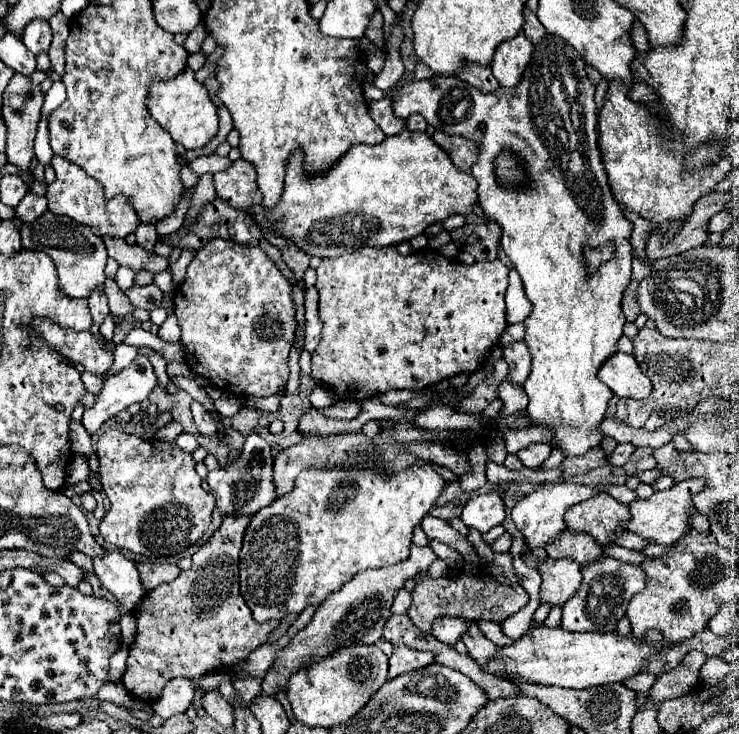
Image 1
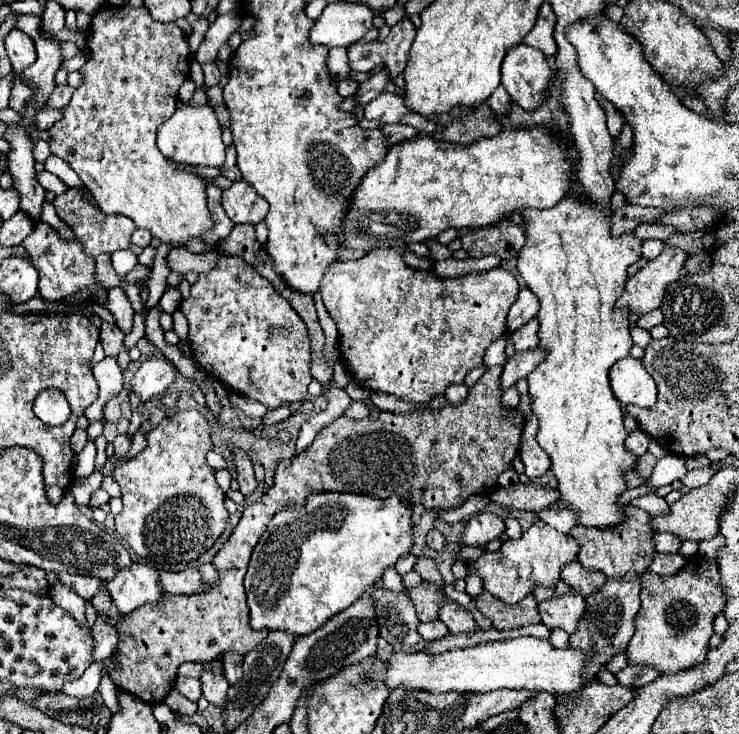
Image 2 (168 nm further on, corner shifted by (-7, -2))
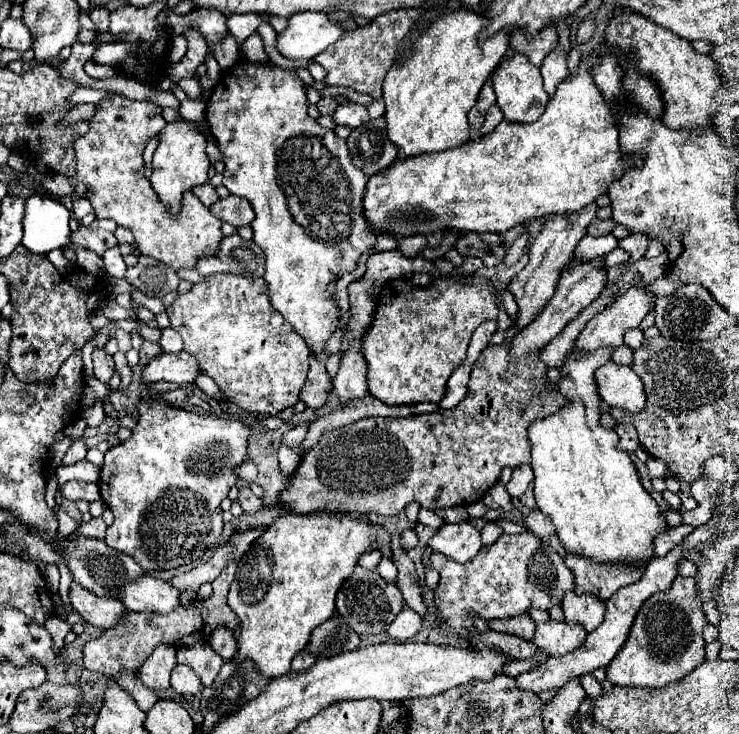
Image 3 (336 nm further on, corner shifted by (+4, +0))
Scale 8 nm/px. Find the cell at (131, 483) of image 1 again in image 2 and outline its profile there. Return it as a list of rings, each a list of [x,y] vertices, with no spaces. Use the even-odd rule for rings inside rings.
[[[184,410],[164,418],[146,436],[148,446],[132,460],[118,464],[112,472],[120,486],[124,510],[116,516],[116,534],[140,556],[152,562],[192,562],[202,556],[226,530],[230,514],[224,508],[224,492],[216,482],[214,470],[206,462],[206,452],[214,450],[208,420],[198,410]]]

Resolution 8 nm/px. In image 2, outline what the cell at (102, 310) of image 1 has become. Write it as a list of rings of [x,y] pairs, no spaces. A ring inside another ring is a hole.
[[[102,322],[102,328],[100,328],[100,342],[102,342],[102,346],[104,346],[106,356],[116,358],[118,352],[122,350],[122,346],[124,346],[124,334],[120,332],[118,326],[112,326],[112,324]]]

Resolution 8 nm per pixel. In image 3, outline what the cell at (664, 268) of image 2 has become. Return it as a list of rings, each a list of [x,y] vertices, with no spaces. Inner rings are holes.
[[[633,286],[629,288],[625,294],[621,294],[613,304],[609,304],[603,312],[599,312],[597,316],[593,316],[587,326],[581,330],[577,342],[575,342],[575,348],[577,350],[583,350],[583,352],[591,352],[591,350],[597,350],[601,346],[611,346],[611,348],[617,348],[623,344],[623,334],[631,328],[637,328],[639,322],[653,310],[653,302],[655,302],[655,296],[645,288],[645,286]]]

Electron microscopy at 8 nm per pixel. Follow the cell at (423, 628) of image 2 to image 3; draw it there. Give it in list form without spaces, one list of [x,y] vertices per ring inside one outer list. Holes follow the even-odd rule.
[[[403,608],[397,618],[393,620],[393,624],[387,630],[387,636],[399,642],[405,642],[409,638],[413,638],[419,630],[423,630],[423,618],[417,616],[417,612],[413,612],[411,608]]]

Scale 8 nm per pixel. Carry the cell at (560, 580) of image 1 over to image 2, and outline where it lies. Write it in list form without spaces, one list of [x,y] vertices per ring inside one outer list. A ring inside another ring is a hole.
[[[572,590],[566,596],[550,598],[538,606],[542,624],[548,630],[560,628],[568,634],[574,634],[580,618],[584,616],[584,604],[586,604],[586,600]]]

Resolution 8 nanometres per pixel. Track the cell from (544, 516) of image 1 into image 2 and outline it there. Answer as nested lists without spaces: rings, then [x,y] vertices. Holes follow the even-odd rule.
[[[538,520],[538,524],[528,528],[518,540],[506,540],[506,542],[502,542],[498,552],[484,552],[478,560],[468,562],[466,570],[476,572],[482,578],[484,590],[494,594],[504,604],[514,606],[522,598],[532,594],[536,586],[556,588],[560,570],[568,562],[574,562],[576,554],[578,554],[578,546],[576,546],[574,538],[560,534],[554,528],[550,528]]]

